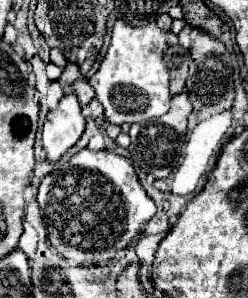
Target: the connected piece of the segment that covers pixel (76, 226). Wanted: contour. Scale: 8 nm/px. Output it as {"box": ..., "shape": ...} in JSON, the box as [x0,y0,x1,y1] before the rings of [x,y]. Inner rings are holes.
{"box":[38,151,156,263],"shape":[[[78,151],[68,163],[48,173],[38,187],[48,241],[70,263],[108,263],[126,249],[144,223],[156,215],[154,201],[142,189],[132,163],[114,151]]]}

